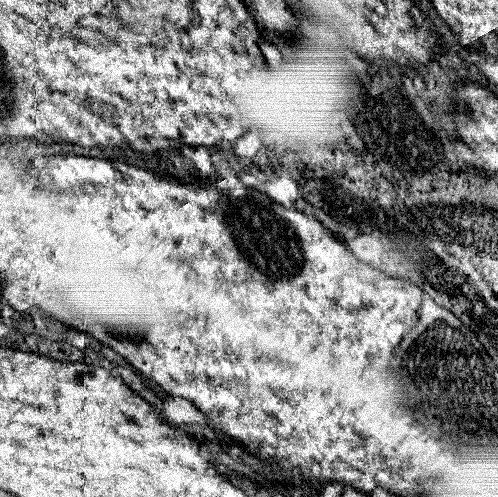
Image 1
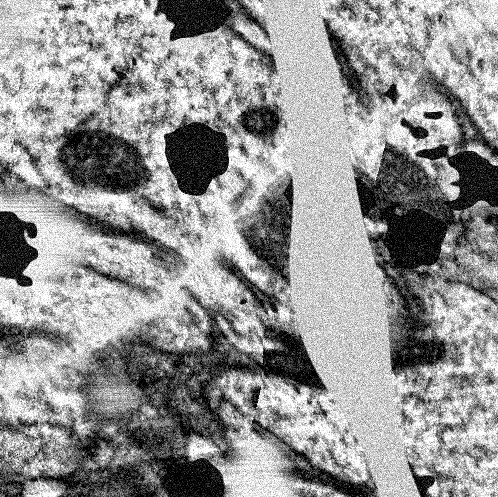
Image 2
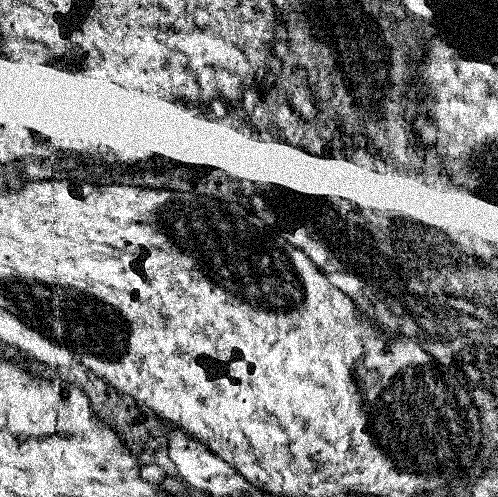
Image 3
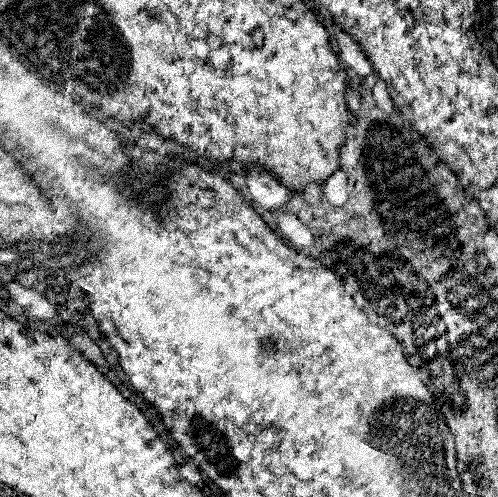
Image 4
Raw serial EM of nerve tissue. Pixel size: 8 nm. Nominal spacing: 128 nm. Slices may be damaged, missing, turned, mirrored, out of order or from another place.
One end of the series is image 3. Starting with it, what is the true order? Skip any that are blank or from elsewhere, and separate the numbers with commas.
3, 1, 4, 2

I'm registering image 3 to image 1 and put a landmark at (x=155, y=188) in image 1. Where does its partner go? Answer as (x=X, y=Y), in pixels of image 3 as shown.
(x=175, y=205)

